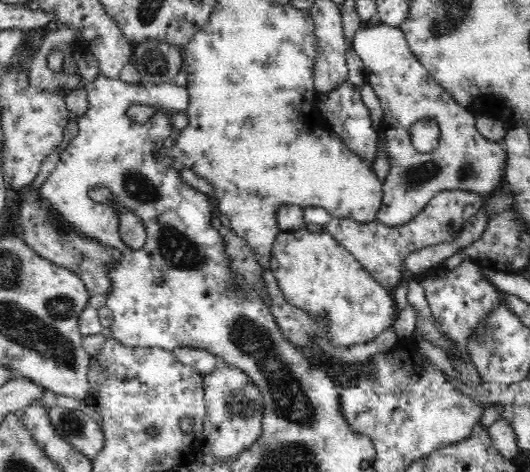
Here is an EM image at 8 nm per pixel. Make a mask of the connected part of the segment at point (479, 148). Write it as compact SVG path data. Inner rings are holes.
M379 24L375 27L370 27L370 29L363 30L358 29L353 37L353 48L358 54L358 57L363 61L365 67L365 77L366 82L369 83L377 97L380 100L381 107L383 109L383 119L382 119L382 131L385 133L385 145L387 146L387 158L389 159L389 172L385 177L382 191L383 198L381 203L381 208L377 213L377 222L382 223L386 226L400 226L412 222L415 215L418 215L420 211L428 205L428 202L440 192L444 190L464 190L470 192L476 192L482 194L482 196L488 198L490 195L497 193L502 184L505 183L503 175L505 174L505 169L507 167L507 151L503 148L502 142L494 142L488 140L484 137L480 131L477 130L475 124L475 114L468 110L467 107L460 105L434 78L433 75L428 72L428 70L416 59L413 51L410 49L408 42L406 42L406 36L400 28L390 27L390 25ZM420 119L431 119L439 125L440 139L439 146L430 153L420 153L411 142L411 135L409 130L414 123L418 123Z

